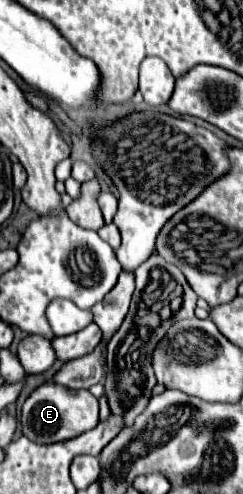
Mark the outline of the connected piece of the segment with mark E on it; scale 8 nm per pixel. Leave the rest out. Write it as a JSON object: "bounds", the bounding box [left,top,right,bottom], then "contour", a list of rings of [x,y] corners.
{"bounds":[21,383,99,443],"contour":[[[43,383],[37,387],[23,403],[21,409],[21,433],[29,437],[33,443],[57,443],[73,439],[99,423],[99,403],[89,391],[71,391],[67,387],[59,387],[57,383]]]}

